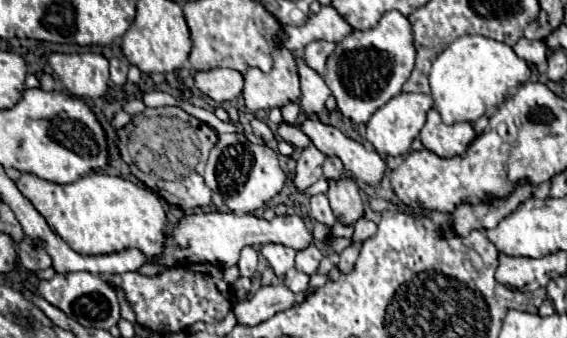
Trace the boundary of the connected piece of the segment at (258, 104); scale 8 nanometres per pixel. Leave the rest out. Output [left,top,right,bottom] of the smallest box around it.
[243,47,299,113]

